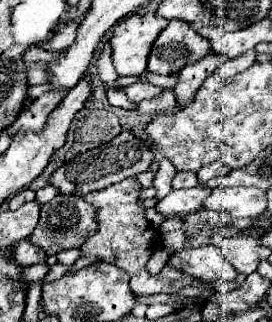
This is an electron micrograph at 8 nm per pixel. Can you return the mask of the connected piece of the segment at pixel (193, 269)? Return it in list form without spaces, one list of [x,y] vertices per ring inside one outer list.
[[[207,245],[199,249],[181,249],[175,251],[169,261],[169,267],[179,269],[197,279],[213,279],[213,281],[235,281],[237,271],[221,257],[219,247]]]

